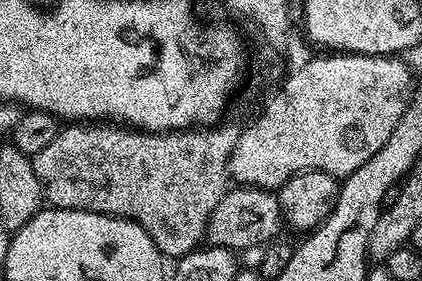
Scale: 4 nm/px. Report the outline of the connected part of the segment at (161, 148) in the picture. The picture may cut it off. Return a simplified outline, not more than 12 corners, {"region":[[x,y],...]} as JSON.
{"region":[[69,123],[31,158],[52,208],[202,242],[238,130]]}

